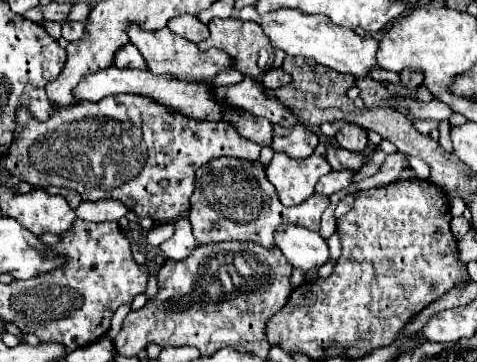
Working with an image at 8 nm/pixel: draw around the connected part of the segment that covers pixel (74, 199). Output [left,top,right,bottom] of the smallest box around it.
[46,186,82,210]

